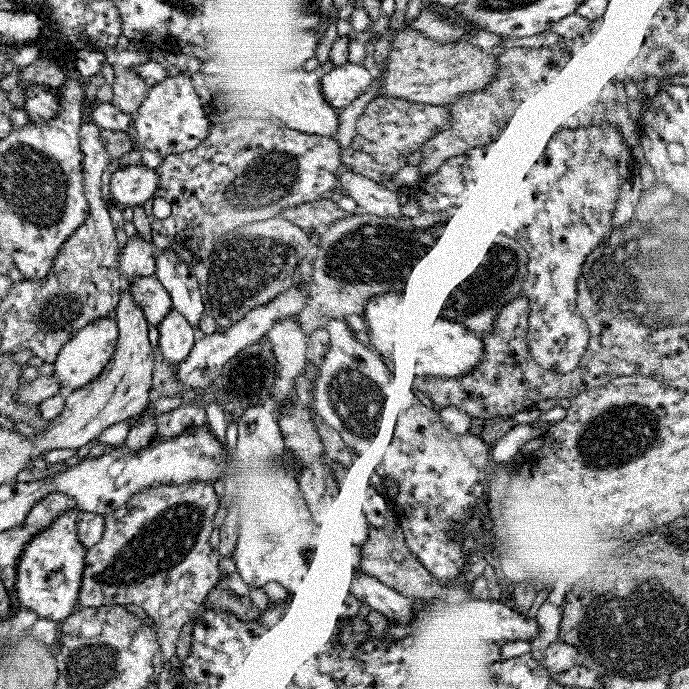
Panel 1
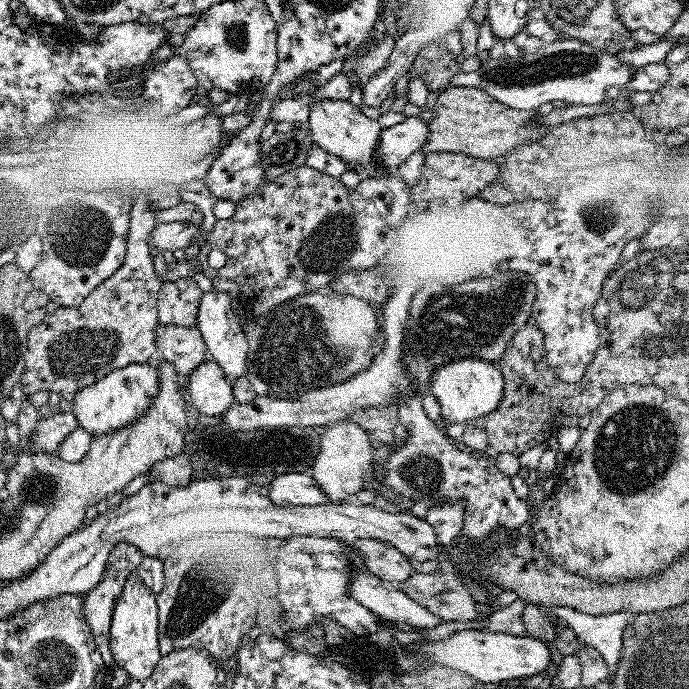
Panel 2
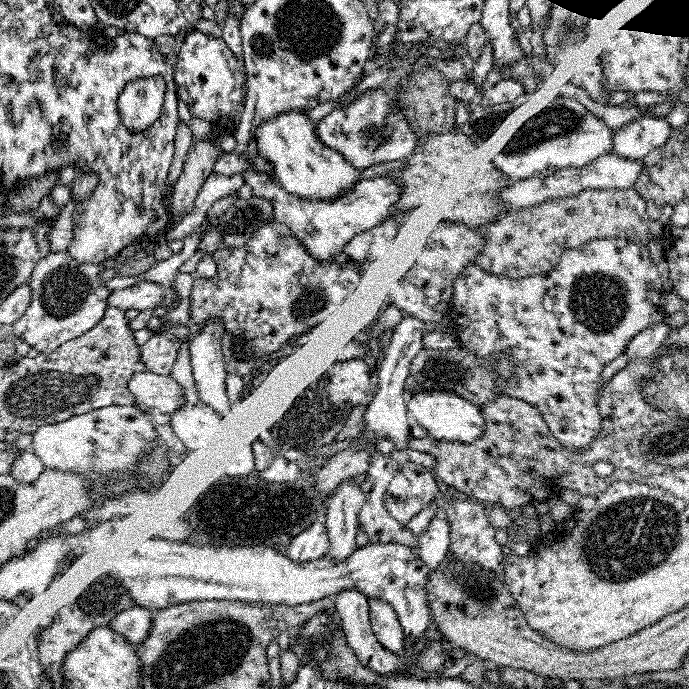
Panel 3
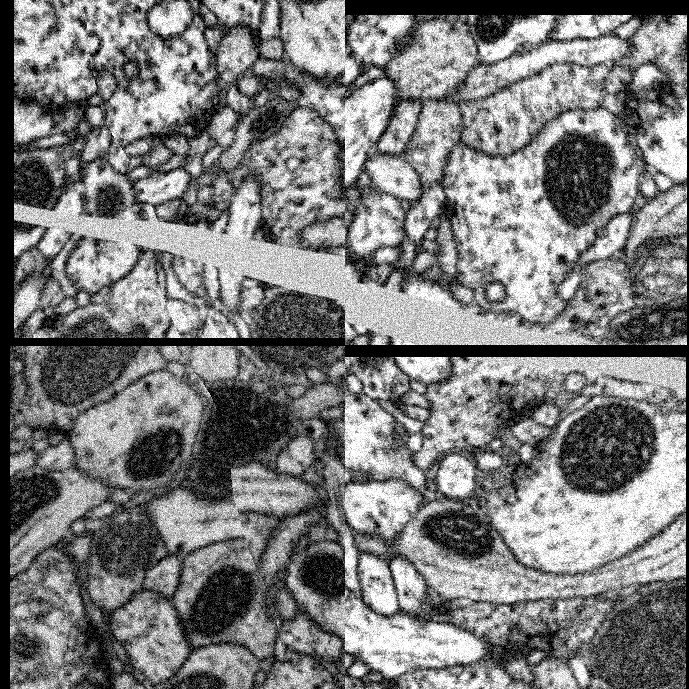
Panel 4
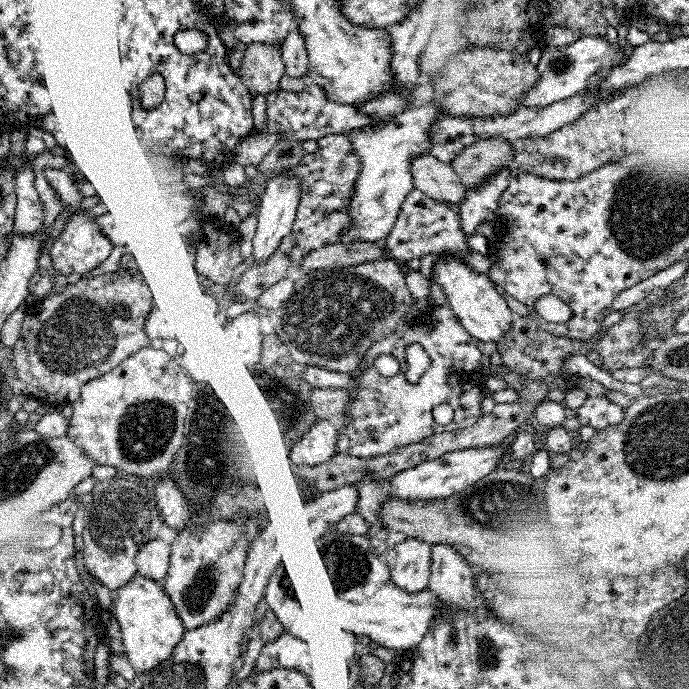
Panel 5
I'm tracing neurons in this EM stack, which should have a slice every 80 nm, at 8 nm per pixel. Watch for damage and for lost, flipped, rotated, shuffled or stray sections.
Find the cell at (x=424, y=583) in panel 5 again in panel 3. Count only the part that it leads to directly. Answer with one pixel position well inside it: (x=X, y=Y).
(x=385, y=621)

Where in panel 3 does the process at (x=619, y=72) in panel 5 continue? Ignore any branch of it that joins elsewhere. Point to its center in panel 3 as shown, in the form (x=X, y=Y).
(x=634, y=141)

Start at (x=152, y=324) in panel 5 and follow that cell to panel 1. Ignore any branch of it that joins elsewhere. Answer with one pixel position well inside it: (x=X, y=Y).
(x=149, y=293)

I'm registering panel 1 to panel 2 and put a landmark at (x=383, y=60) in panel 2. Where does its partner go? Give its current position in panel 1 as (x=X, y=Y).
(x=316, y=7)

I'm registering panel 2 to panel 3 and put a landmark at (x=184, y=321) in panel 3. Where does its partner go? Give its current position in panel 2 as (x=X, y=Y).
(x=198, y=262)

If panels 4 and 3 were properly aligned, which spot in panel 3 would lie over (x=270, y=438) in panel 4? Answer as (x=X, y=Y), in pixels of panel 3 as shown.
(x=277, y=525)

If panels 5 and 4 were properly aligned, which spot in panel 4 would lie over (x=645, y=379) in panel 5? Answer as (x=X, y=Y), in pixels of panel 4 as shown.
(x=576, y=388)

